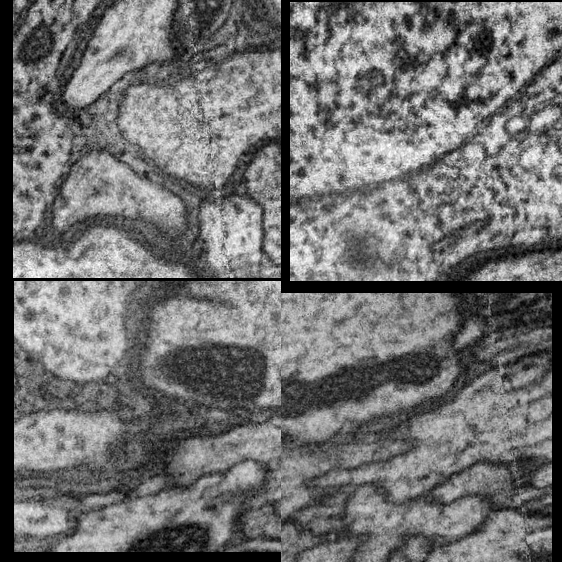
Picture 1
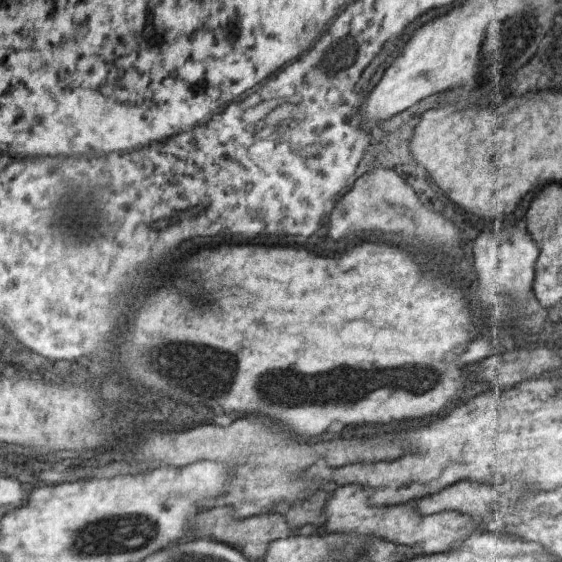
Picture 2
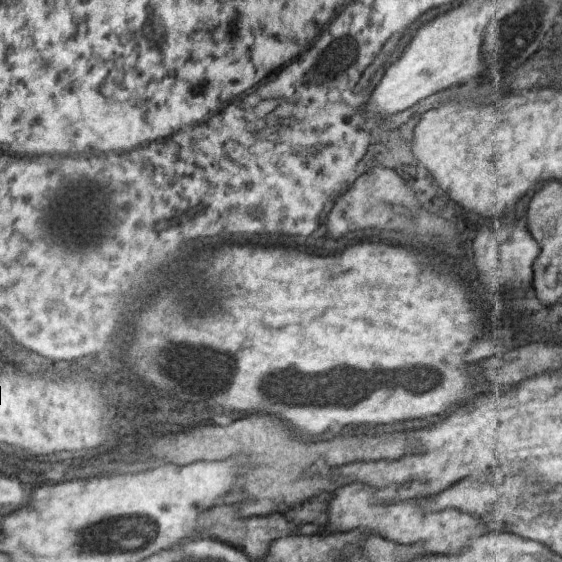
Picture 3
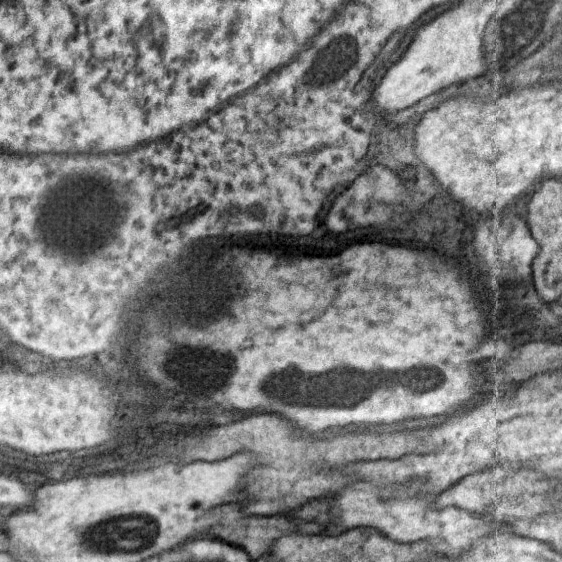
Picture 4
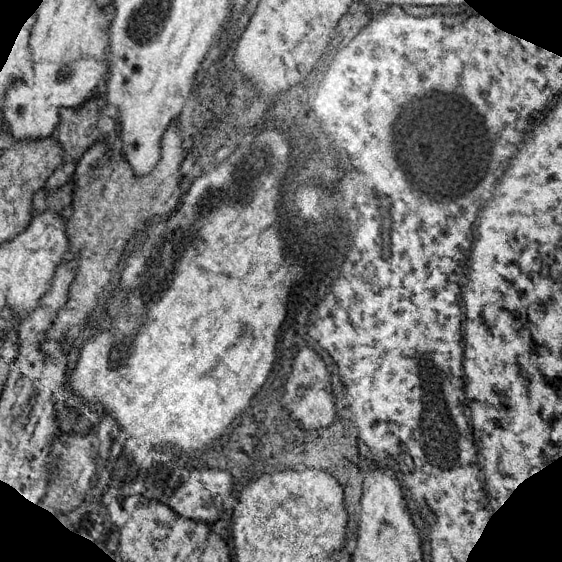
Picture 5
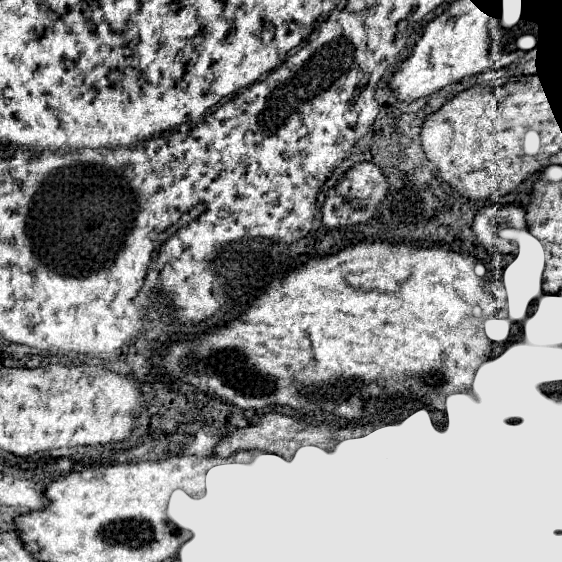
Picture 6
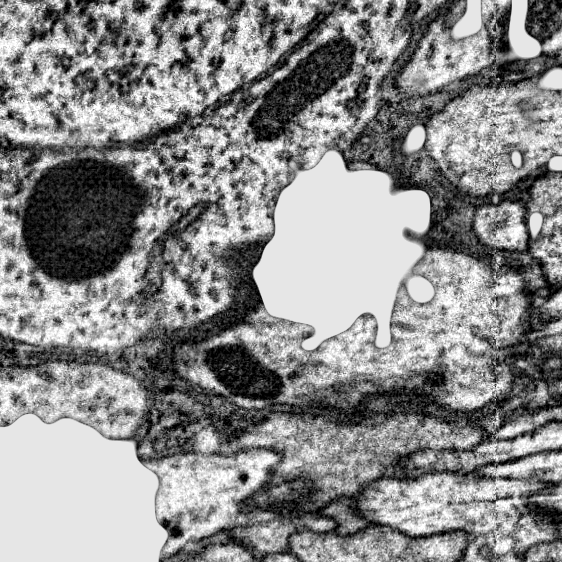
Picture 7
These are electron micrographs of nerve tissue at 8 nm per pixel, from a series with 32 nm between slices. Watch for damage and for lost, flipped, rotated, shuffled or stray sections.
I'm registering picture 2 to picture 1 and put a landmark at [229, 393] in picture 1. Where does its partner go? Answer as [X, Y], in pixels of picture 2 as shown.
[198, 392]

